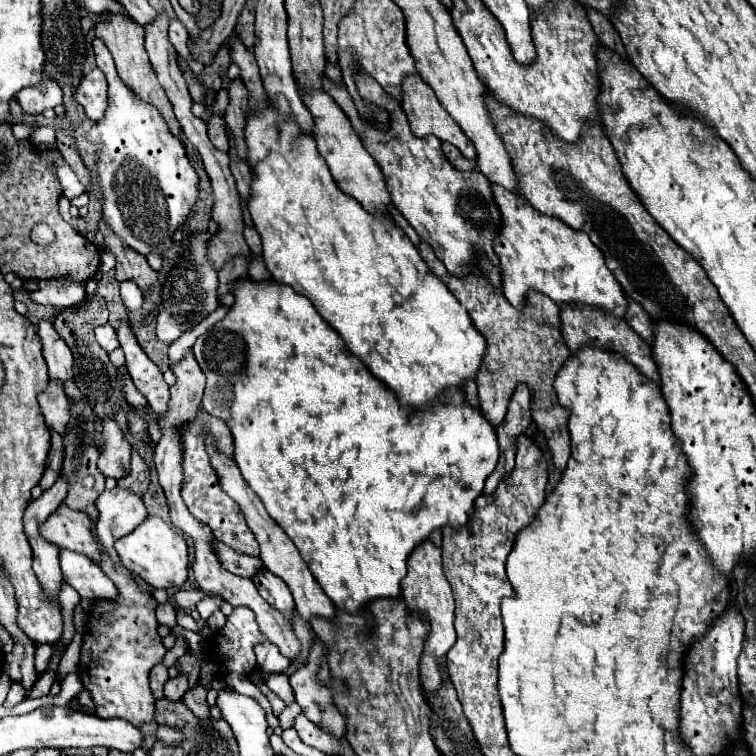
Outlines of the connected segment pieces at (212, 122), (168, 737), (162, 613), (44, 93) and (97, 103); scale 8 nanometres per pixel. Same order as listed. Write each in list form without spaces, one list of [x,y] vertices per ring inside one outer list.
[[[211,115],[211,119],[207,121],[209,127],[209,139],[211,143],[219,149],[219,151],[227,151],[229,149],[229,139],[227,139],[227,125],[223,115]]]
[[[159,727],[157,739],[163,741],[165,745],[177,745],[177,743],[183,739],[183,735],[179,735],[179,731],[175,731],[175,729],[171,729],[171,727]]]
[[[161,603],[161,605],[157,605],[155,611],[157,611],[157,621],[161,625],[166,625],[171,629],[177,625],[176,610],[171,603]]]
[[[47,79],[35,87],[27,87],[19,91],[17,101],[27,115],[41,115],[47,107],[57,107],[63,101],[63,95],[61,95],[59,85]]]
[[[95,67],[91,73],[87,73],[77,87],[75,99],[85,107],[91,121],[99,121],[107,107],[107,81],[103,71]]]

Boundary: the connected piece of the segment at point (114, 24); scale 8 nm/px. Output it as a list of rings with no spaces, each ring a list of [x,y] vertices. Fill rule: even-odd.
[[[113,15],[111,21],[99,21],[99,23],[95,25],[95,35],[97,35],[97,37],[107,45],[107,49],[111,51],[121,81],[123,81],[141,101],[151,103],[151,105],[163,115],[163,119],[167,121],[169,131],[171,131],[177,139],[181,139],[181,127],[179,127],[179,123],[177,123],[177,119],[175,119],[175,115],[173,115],[173,105],[171,105],[171,101],[167,99],[163,87],[159,85],[157,75],[155,75],[155,71],[153,71],[153,67],[151,67],[151,63],[149,63],[147,51],[145,51],[145,47],[143,47],[143,35],[145,35],[143,27],[141,27],[139,23],[135,23],[133,19],[125,17],[125,15]]]

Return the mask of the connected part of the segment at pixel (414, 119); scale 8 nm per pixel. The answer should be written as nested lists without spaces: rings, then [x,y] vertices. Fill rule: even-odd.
[[[409,75],[403,79],[403,103],[401,103],[407,119],[409,119],[409,125],[413,129],[413,133],[417,137],[427,137],[427,135],[435,135],[437,139],[441,141],[447,141],[451,145],[455,145],[467,159],[475,159],[475,147],[473,143],[465,137],[465,133],[461,131],[461,127],[453,121],[453,117],[441,107],[437,95],[433,93],[433,89],[419,77],[419,75]]]

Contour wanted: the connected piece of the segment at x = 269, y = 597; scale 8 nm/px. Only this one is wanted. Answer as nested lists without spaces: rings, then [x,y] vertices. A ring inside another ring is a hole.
[[[263,569],[261,573],[257,573],[257,575],[253,577],[253,583],[255,583],[259,595],[261,595],[271,607],[275,607],[277,611],[281,611],[289,621],[293,619],[293,609],[295,609],[295,605],[293,605],[291,591],[289,591],[289,587],[287,587],[277,575],[273,575],[271,571]]]

